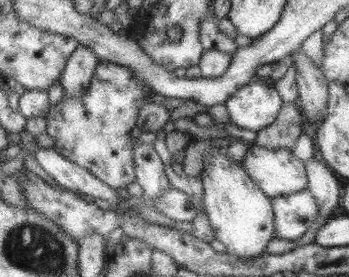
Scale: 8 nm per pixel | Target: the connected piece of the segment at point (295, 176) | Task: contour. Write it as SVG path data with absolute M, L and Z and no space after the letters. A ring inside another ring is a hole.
M250 144L241 162L248 179L271 200L307 189L305 165L286 148L268 150Z

